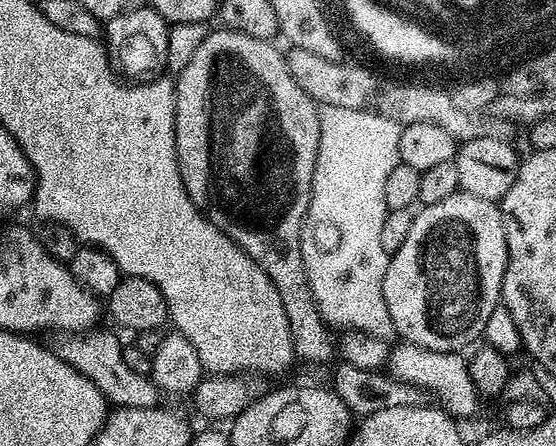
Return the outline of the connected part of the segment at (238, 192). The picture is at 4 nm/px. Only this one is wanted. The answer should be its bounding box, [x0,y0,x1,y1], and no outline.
[175,30,335,364]

